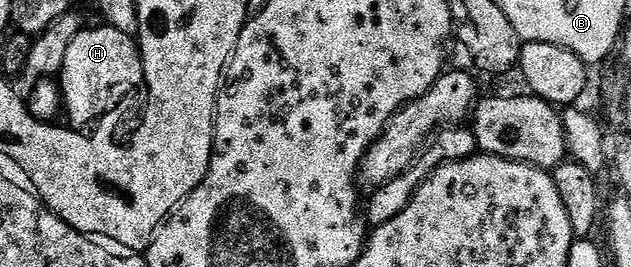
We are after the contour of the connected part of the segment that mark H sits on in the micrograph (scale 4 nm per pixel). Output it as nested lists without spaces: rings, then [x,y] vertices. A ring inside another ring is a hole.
[[[92,30],[92,32],[70,32],[76,34],[76,42],[68,48],[66,56],[66,86],[64,94],[70,104],[72,120],[80,128],[102,128],[112,114],[112,106],[124,102],[130,96],[130,90],[140,80],[142,56],[140,52],[118,32],[112,30]],[[104,88],[112,96],[108,108],[104,104]]]

